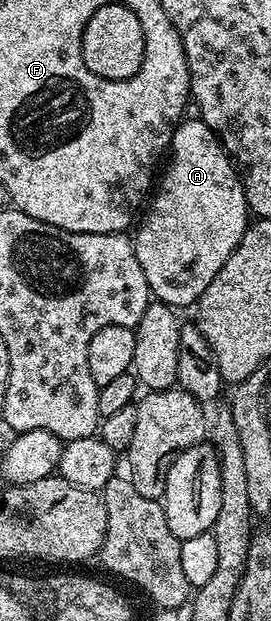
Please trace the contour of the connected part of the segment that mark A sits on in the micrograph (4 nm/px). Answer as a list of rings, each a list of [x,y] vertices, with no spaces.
[[[202,119],[187,120],[180,120],[175,126],[169,150],[171,166],[168,167],[163,182],[162,177],[158,182],[157,192],[150,198],[151,210],[148,211],[139,234],[134,234],[133,237],[137,263],[141,263],[141,271],[145,271],[147,286],[158,300],[172,307],[194,306],[198,302],[205,287],[213,283],[217,271],[225,267],[225,259],[229,259],[237,243],[241,243],[241,235],[249,224],[249,210],[243,182],[239,180],[239,169],[224,149],[219,134],[212,131]]]

